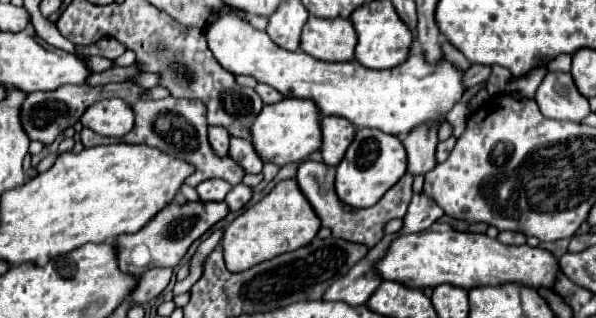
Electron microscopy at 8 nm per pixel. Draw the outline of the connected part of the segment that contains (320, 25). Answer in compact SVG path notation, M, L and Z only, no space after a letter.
M310 16L304 30L302 30L302 42L300 48L314 56L316 60L326 62L346 62L354 60L358 38L354 24L344 18L316 18Z

